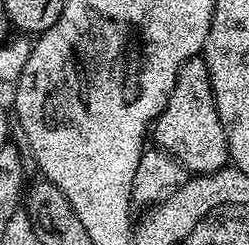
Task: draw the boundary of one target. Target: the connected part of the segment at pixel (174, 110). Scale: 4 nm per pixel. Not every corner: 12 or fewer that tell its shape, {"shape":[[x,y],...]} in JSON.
{"shape":[[204,55],[179,70],[153,123],[190,173],[230,163]]}

